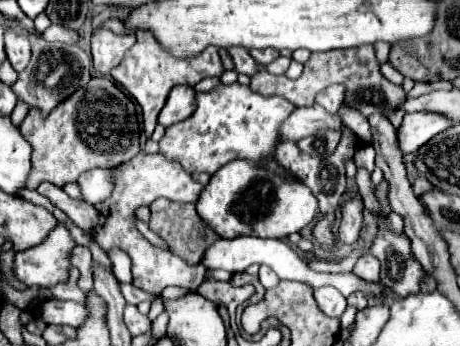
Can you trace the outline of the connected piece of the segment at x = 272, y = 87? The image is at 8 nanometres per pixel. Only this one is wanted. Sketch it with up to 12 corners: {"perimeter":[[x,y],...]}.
{"perimeter":[[371,44],[311,54],[297,80],[259,72],[251,90],[313,106],[329,84],[367,114],[395,112],[405,92]]}

